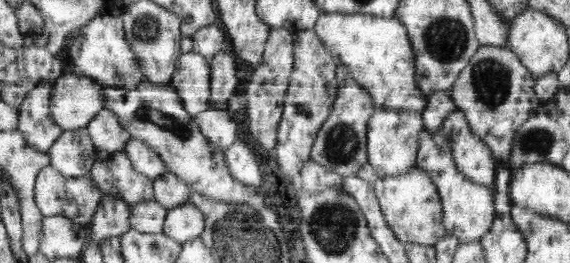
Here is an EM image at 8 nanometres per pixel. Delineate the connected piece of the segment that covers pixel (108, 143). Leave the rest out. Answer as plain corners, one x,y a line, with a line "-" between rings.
103,108
86,127
96,149
105,149
109,153
124,151
132,138
112,111

